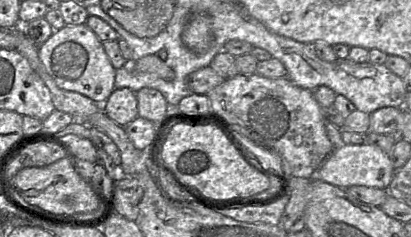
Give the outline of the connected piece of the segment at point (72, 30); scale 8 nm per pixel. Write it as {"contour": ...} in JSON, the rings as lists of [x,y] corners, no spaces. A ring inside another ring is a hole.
{"contour":[[[85,24],[66,25],[53,31],[52,35],[38,46],[38,57],[55,84],[64,90],[78,92],[95,103],[104,103],[115,89],[115,70],[107,57],[102,42]]]}

